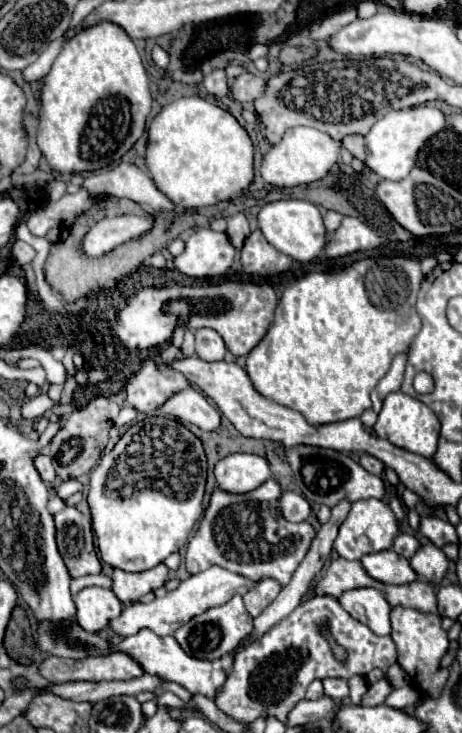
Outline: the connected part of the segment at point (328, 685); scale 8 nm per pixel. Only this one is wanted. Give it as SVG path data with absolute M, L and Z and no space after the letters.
M326 679L324 681L324 691L332 699L344 699L348 697L348 681L346 679Z

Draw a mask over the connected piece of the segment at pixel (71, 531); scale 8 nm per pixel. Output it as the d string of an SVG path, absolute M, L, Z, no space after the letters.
M66 507L54 515L58 551L70 571L70 577L100 573L100 561L92 543L90 519L76 507Z

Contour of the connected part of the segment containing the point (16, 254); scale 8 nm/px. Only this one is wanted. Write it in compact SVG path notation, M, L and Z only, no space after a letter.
M14 241L12 257L14 257L14 261L18 265L26 265L26 263L30 263L34 259L34 249L28 243L24 243L24 241Z

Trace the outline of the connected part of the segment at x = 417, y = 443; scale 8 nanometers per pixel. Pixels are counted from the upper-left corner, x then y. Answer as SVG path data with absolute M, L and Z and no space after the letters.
M396 391L384 399L384 407L378 415L374 431L378 437L388 439L396 447L402 447L406 451L412 451L426 459L432 459L432 455L436 453L438 435L440 435L440 421L434 415L434 411L430 407L426 407L422 401L412 399L410 395L406 395L402 391Z

